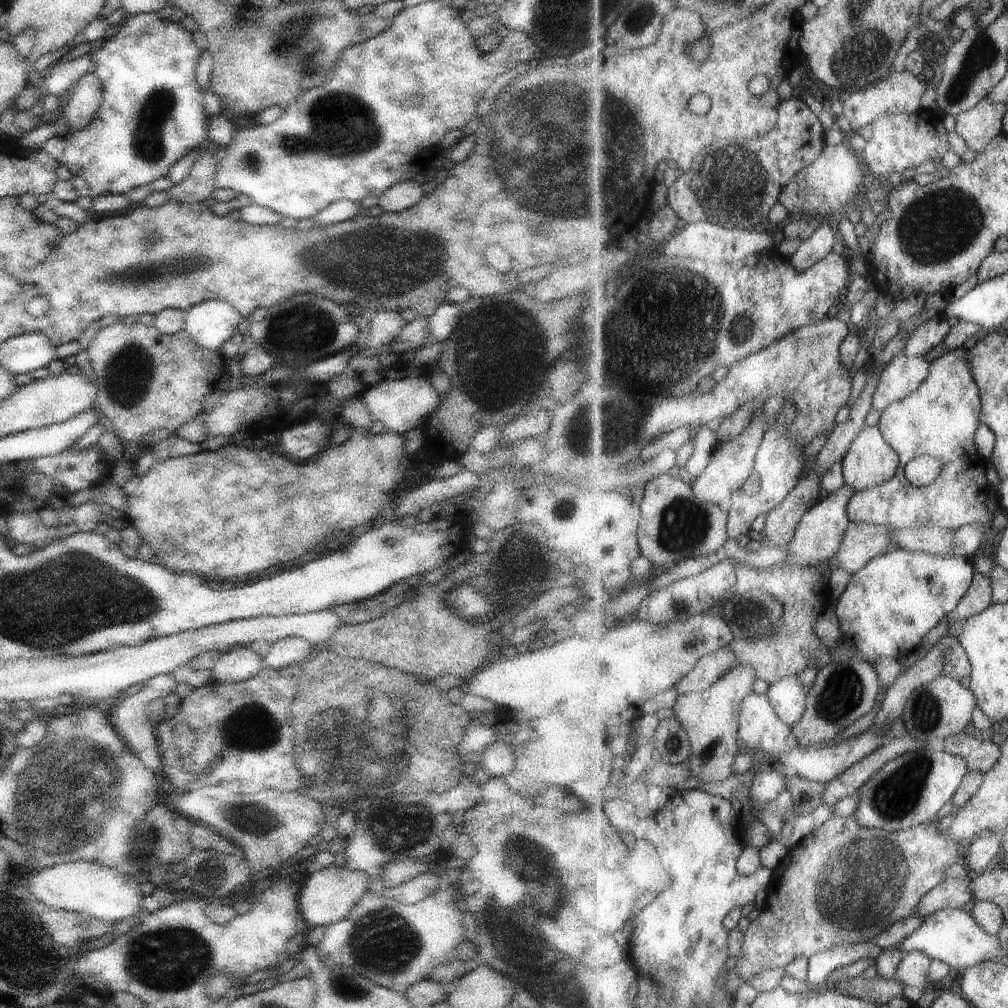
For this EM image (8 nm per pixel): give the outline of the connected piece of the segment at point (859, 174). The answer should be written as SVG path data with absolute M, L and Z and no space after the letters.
M848 143L838 145L826 145L826 150L814 164L804 168L796 178L788 184L782 192L780 203L784 204L792 214L834 214L838 208L848 204L864 184L864 178L868 176L862 168L862 160L858 153L854 152Z

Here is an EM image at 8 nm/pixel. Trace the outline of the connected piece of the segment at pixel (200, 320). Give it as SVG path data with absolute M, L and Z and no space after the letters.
M208 300L187 310L184 329L200 346L220 352L238 333L238 323L242 320L242 315L230 304Z

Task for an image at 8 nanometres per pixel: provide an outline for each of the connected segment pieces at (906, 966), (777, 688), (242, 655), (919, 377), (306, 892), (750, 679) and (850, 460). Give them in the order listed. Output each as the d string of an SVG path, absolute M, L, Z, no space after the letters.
M921 950L907 953L896 973L896 978L906 985L905 998L916 1003L922 996L930 983L930 971L935 960Z
M802 673L788 676L773 684L767 692L776 712L788 726L794 728L804 718L810 689L805 690Z
M250 645L226 650L211 670L213 678L221 683L246 682L264 668L264 660Z
M905 352L887 364L880 386L874 394L874 408L884 412L895 402L914 394L930 378L936 358L931 355L908 356Z
M335 864L312 873L300 889L299 903L304 920L311 928L317 926L329 927L332 923L346 918L350 910L358 904L358 900L369 890L370 878L364 871L352 871L347 866L338 867Z
M743 663L730 670L718 680L712 688L704 692L695 692L680 696L676 704L676 714L689 732L694 754L690 759L692 775L697 775L703 782L718 782L730 778L734 772L734 762L740 748L740 728L742 702L754 693L754 684L758 682L758 670L754 664Z
M879 426L864 427L842 461L845 482L857 491L882 486L898 474L902 466L897 449L885 439Z

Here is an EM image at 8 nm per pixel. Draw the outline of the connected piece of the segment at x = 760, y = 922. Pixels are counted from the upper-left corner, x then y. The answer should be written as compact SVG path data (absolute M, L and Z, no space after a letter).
M854 815L833 817L800 845L792 848L788 858L775 870L776 874L764 896L762 913L751 921L750 928L744 933L735 972L726 974L724 978L726 988L731 986L735 991L740 984L749 984L761 972L787 967L799 956L811 957L838 945L870 943L900 920L918 915L922 900L946 880L944 873L947 868L964 861L964 853L965 848L952 836L950 829L943 829L938 821L892 832L866 828Z

